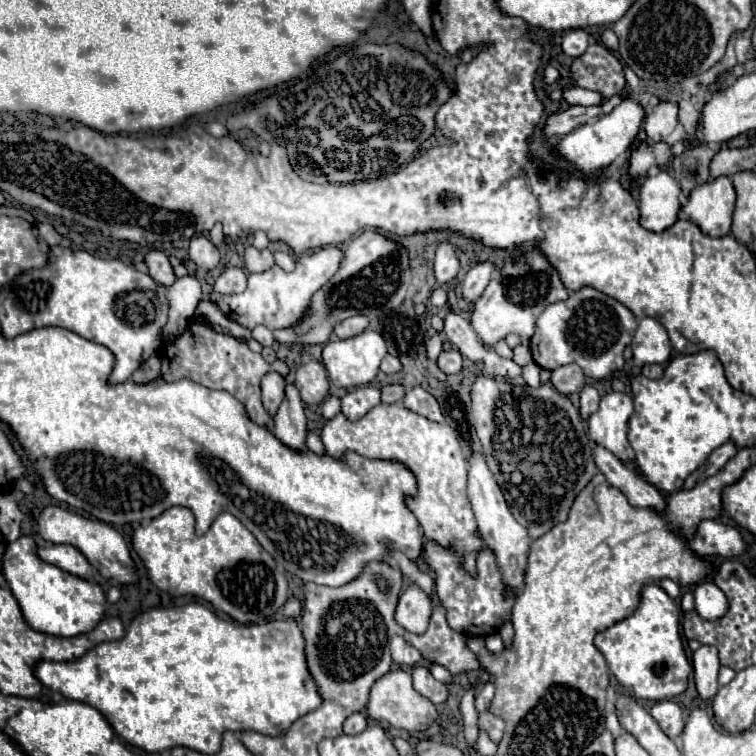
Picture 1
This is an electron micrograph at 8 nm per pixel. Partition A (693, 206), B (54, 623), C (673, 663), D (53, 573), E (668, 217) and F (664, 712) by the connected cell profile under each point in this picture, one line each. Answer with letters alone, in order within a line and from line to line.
A
B D
C
E
F

